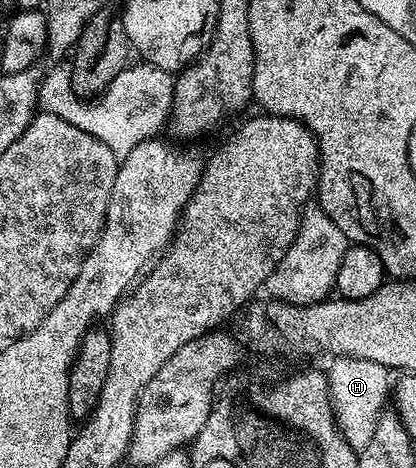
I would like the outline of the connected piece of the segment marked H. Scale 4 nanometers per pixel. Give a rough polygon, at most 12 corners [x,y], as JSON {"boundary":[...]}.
{"boundary":[[336,357],[327,369],[337,426],[360,452],[391,393],[381,363]]}

